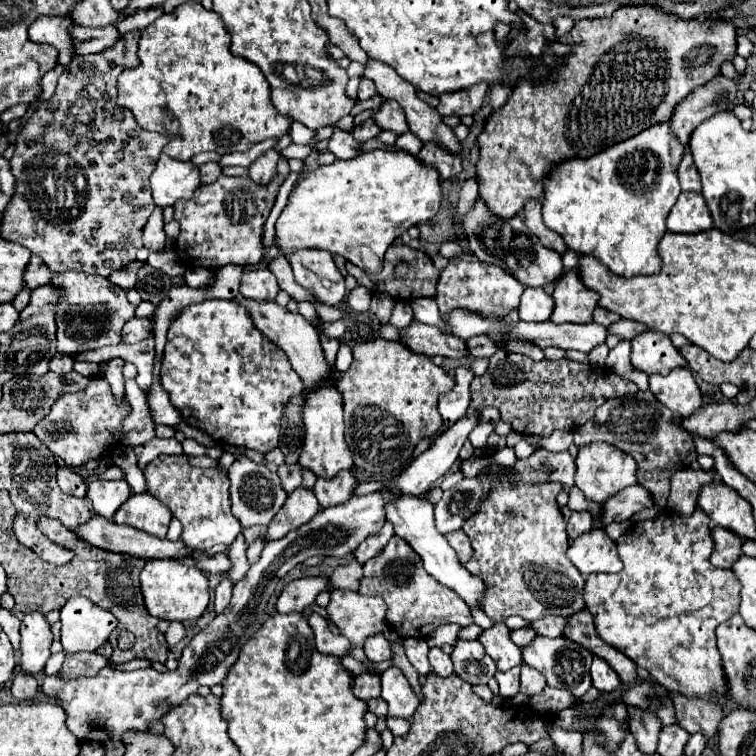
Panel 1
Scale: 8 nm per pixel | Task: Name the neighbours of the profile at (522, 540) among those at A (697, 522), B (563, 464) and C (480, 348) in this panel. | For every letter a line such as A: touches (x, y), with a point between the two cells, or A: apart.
A: touches (582, 593)
B: touches (540, 482)
C: apart

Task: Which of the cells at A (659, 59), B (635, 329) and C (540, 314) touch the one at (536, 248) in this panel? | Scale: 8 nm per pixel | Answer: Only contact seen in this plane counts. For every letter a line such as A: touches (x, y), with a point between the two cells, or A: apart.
A: touches (494, 214)
B: apart
C: touches (535, 286)

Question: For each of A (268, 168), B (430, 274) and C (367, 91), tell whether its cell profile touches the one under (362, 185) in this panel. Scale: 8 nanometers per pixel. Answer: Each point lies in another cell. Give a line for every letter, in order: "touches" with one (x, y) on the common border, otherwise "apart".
A: apart
B: touches (370, 272)
C: apart

